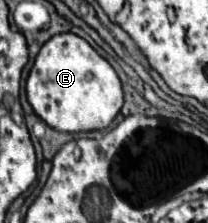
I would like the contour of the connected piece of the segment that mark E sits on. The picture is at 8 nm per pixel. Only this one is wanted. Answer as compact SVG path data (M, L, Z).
M59 33L39 51L27 77L27 101L51 129L65 133L105 129L123 107L121 81L115 69L81 37Z

